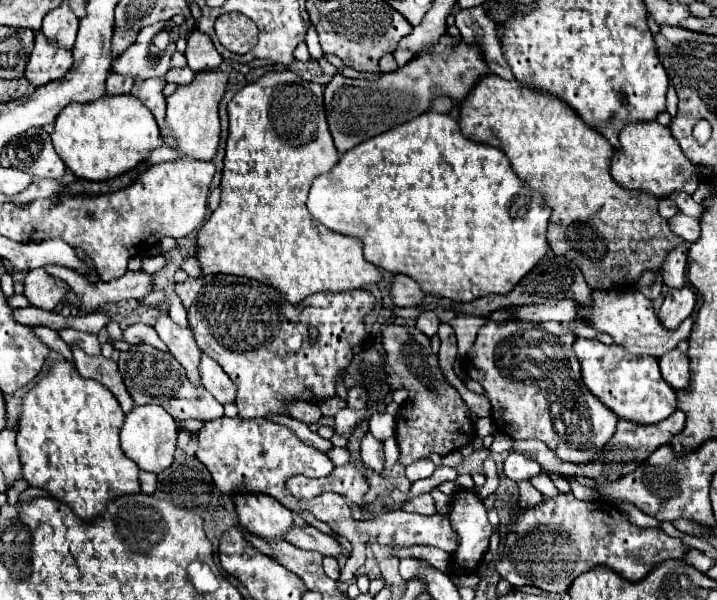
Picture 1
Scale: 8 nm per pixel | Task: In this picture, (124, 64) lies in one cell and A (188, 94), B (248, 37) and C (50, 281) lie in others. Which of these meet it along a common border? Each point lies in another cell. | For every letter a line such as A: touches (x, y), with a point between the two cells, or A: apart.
A: apart
B: apart
C: apart

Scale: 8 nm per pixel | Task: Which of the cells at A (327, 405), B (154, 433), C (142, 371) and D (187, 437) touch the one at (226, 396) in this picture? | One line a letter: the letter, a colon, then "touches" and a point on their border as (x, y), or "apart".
A: apart
B: apart
C: touches (211, 394)
D: apart

